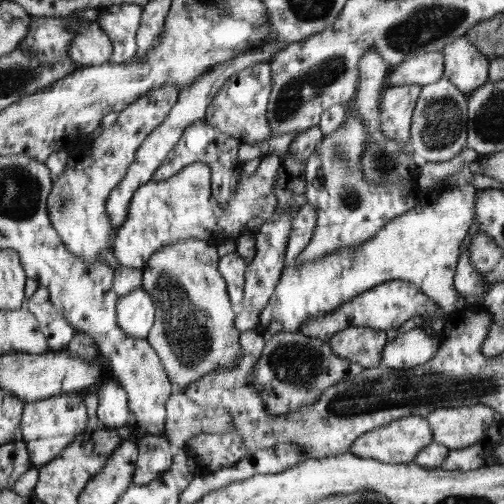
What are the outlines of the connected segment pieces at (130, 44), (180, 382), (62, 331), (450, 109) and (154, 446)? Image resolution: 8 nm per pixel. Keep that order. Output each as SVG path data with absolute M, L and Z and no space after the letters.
M129 3L112 4L104 8L97 8L100 12L97 23L110 36L114 44L113 58L109 60L112 64L126 63L130 61L138 51L136 33L140 24L142 5L132 5Z
M185 238L174 244L163 246L149 259L143 271L142 289L146 289L156 304L156 322L149 332L147 340L161 358L165 372L176 391L184 392L190 385L218 369L236 367L236 361L242 355L241 335L235 327L235 319L229 292L226 292L225 277L218 272L218 252L206 240Z
M39 285L26 302L27 309L37 317L40 329L45 333L46 341L49 342L49 351L67 349L77 330L57 308L54 308L48 289Z
M444 76L422 87L409 132L413 154L421 162L452 160L466 148L468 140L468 102L461 89Z
M146 433L137 444L139 456L134 472L133 486L146 486L154 480L161 479L173 466L175 449L165 434Z

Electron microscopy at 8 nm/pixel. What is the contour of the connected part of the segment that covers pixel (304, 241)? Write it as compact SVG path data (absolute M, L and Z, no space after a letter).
M308 201L299 208L293 219L293 230L285 252L286 267L294 264L294 259L309 246L309 240L316 232L317 218L317 210Z

